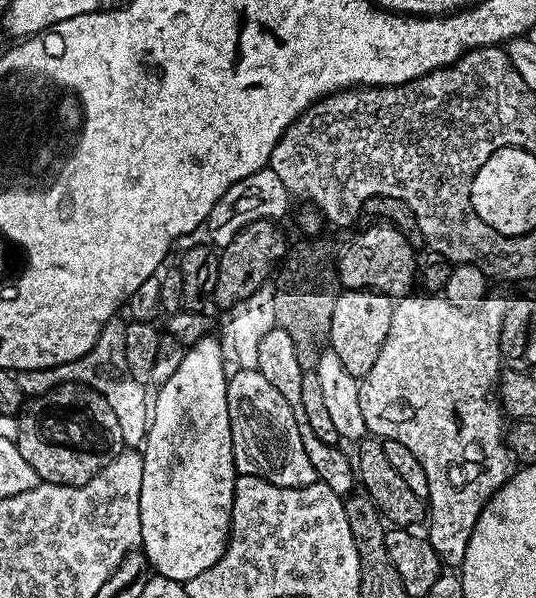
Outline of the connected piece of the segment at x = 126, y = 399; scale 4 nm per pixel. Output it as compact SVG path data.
M114 317L103 325L99 333L99 341L91 345L83 357L79 357L70 363L64 363L58 367L40 367L39 369L27 369L16 372L18 389L25 397L42 395L53 387L64 383L82 383L84 387L90 387L92 391L98 391L115 409L115 417L119 417L119 429L123 429L123 441L125 447L137 449L145 442L145 435L149 432L149 420L151 418L151 399L145 396L146 384L142 380L129 374L127 370L127 333L125 332L126 320Z

